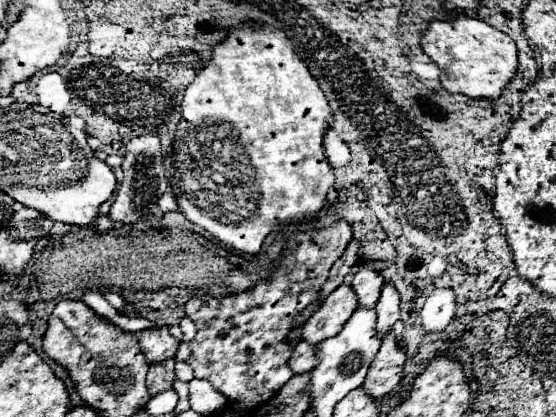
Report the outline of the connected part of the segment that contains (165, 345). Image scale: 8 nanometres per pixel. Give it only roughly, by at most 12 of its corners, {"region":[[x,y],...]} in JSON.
{"region":[[165,327],[139,335],[141,349],[151,363],[177,353],[179,341]]}

